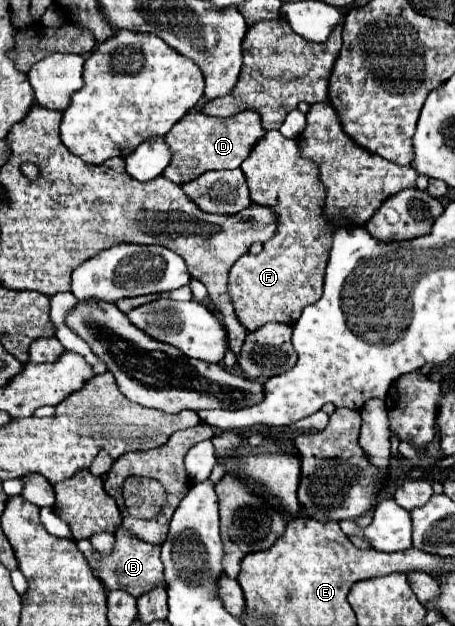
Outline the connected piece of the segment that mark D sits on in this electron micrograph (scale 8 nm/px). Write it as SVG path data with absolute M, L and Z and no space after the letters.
M194 109L186 115L186 119L174 125L170 135L166 135L172 159L162 175L178 185L184 185L210 169L238 169L262 135L264 129L260 125L260 115L254 111L240 111L232 117L212 117L204 115L202 109Z

